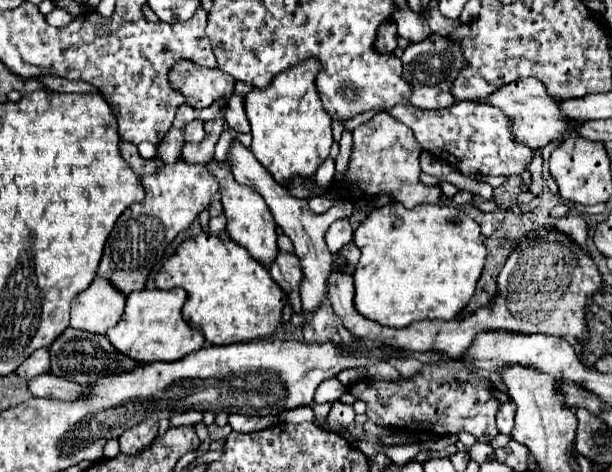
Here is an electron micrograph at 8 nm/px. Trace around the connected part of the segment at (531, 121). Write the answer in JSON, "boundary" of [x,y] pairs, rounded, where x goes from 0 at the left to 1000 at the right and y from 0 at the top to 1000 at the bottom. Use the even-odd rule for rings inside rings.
{"boundary":[[[853,165],[833,182],[824,182],[820,191],[794,208],[794,220],[827,233],[830,250],[837,250],[840,258],[840,288],[846,292],[846,301],[859,301],[859,309],[866,314],[889,314],[899,301],[918,301],[931,284],[931,275],[944,267],[941,254],[915,242],[915,212],[902,208],[879,165]]]}

